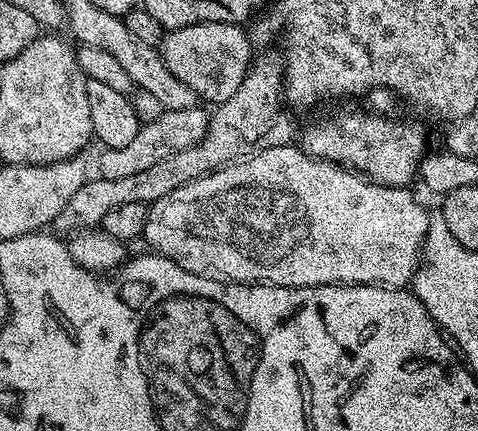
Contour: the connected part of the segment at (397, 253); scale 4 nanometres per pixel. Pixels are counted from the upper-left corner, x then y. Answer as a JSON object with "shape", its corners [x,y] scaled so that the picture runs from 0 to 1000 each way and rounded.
{"shape":[[[592,334],[565,348],[533,353],[529,362],[513,362],[490,381],[475,381],[435,408],[414,413],[389,432],[372,432],[372,441],[356,441],[347,459],[331,459],[310,476],[305,534],[299,564],[310,564],[320,587],[356,599],[381,626],[397,626],[397,636],[429,640],[441,650],[467,650],[479,659],[571,659],[592,668],[655,668],[684,659],[780,659],[793,668],[851,671],[870,640],[870,626],[883,610],[887,555],[895,541],[897,485],[887,485],[866,457],[854,448],[851,434],[818,436],[805,427],[787,427],[751,399],[718,390],[688,371],[667,371],[636,350],[634,341]]]}

